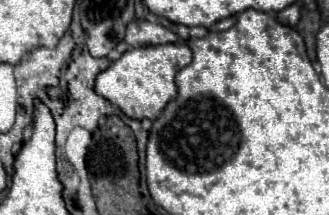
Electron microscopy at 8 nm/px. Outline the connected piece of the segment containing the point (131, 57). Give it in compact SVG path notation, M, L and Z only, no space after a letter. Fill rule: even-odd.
M182 42L130 48L116 62L112 62L108 70L98 74L94 90L108 102L116 104L128 118L156 120L166 108L166 104L178 96L178 88L174 84L176 72L190 62L192 50Z

